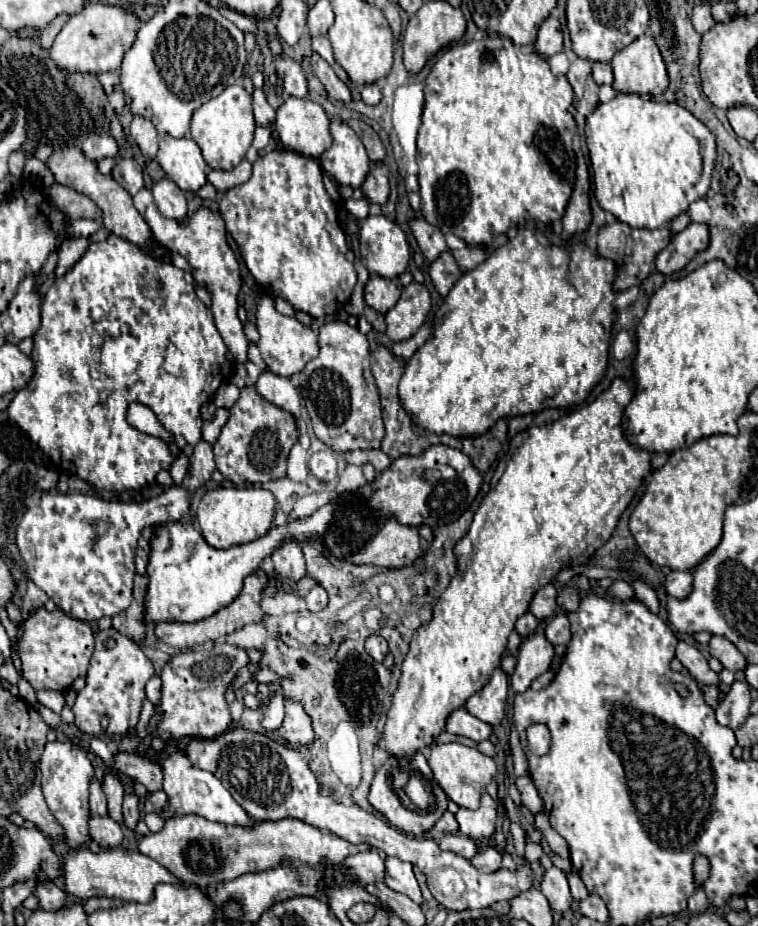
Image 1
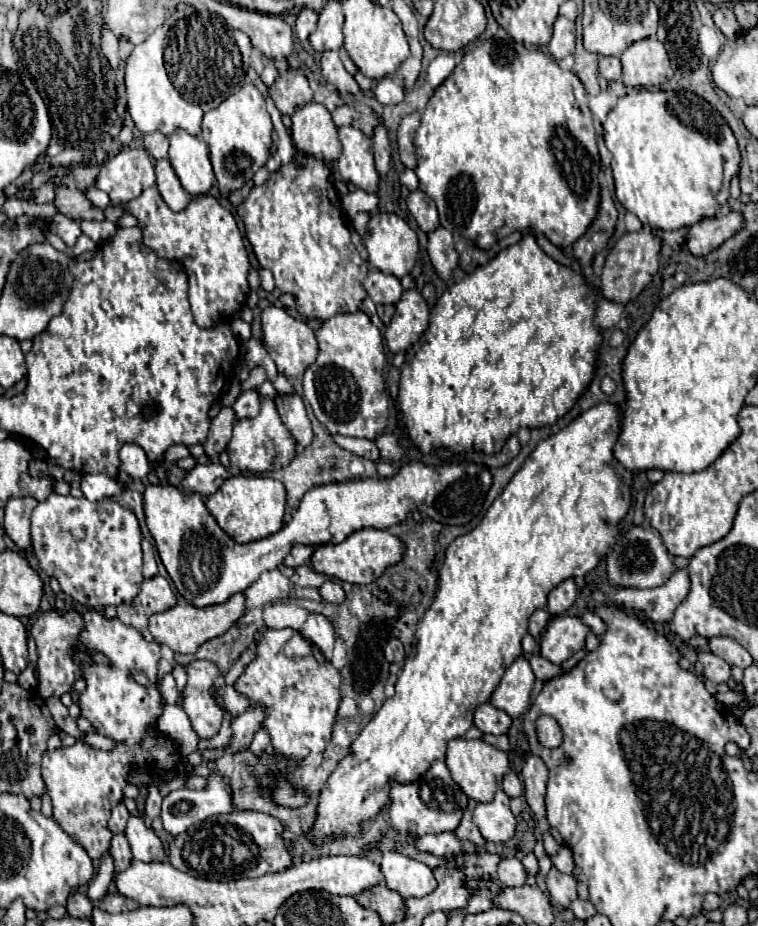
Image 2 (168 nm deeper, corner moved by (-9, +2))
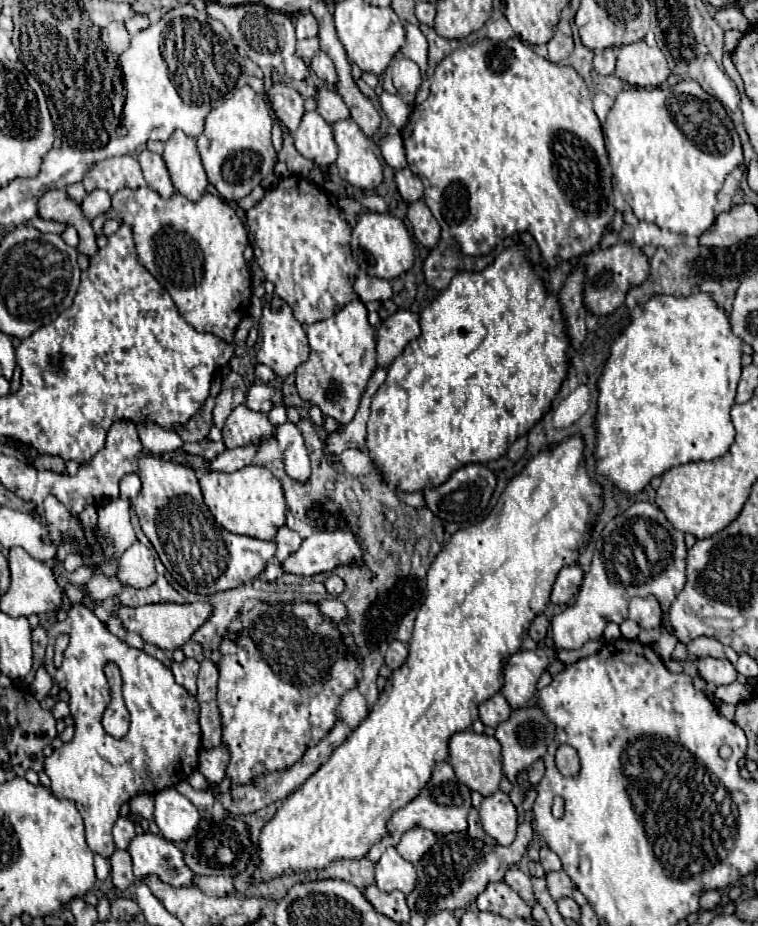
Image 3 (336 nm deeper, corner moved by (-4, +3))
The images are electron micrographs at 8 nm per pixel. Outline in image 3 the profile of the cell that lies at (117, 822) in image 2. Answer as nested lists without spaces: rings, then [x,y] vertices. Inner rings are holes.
[[[117,818],[115,826],[113,826],[113,838],[115,838],[115,846],[119,850],[129,850],[131,838],[135,838],[135,826],[129,818]]]

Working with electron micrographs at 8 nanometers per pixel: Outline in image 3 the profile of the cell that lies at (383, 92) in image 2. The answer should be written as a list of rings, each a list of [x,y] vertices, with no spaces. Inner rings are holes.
[[[387,92],[381,94],[381,106],[383,106],[383,110],[385,110],[389,122],[391,122],[397,130],[401,130],[401,128],[405,126],[407,118],[409,118],[409,112],[411,112],[409,106],[407,106],[399,96],[393,96],[393,94],[387,94]]]

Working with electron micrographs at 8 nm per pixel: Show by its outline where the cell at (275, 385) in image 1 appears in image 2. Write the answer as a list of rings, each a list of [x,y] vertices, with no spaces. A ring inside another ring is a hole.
[[[296,391],[290,393],[290,395],[276,393],[274,403],[276,403],[276,409],[278,409],[284,425],[294,435],[296,443],[300,443],[300,445],[312,443],[312,437],[314,437],[312,435],[312,425],[310,425],[310,419],[306,415],[306,407],[304,407],[302,397]]]

